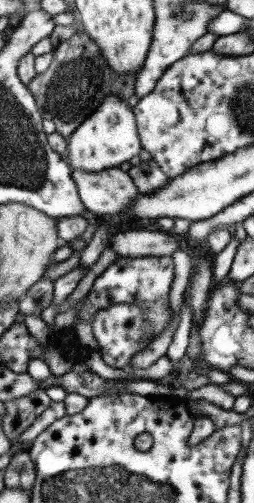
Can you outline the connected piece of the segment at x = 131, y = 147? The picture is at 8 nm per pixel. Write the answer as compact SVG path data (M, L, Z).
M108 95L66 139L69 168L72 171L102 171L110 167L126 167L134 162L141 149L135 119L127 101Z

